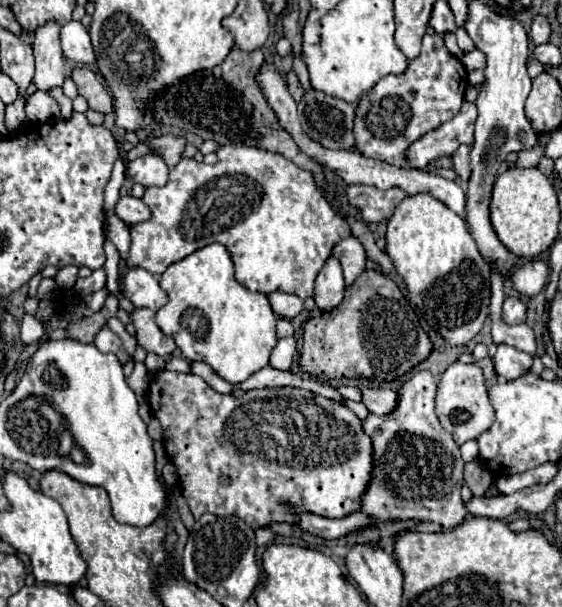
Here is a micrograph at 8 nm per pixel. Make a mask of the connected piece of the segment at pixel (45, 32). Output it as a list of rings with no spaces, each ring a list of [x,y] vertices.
[[[50,21],[44,27],[38,27],[34,33],[34,59],[36,75],[34,85],[40,91],[50,91],[64,85],[64,55],[60,49],[60,25]]]

